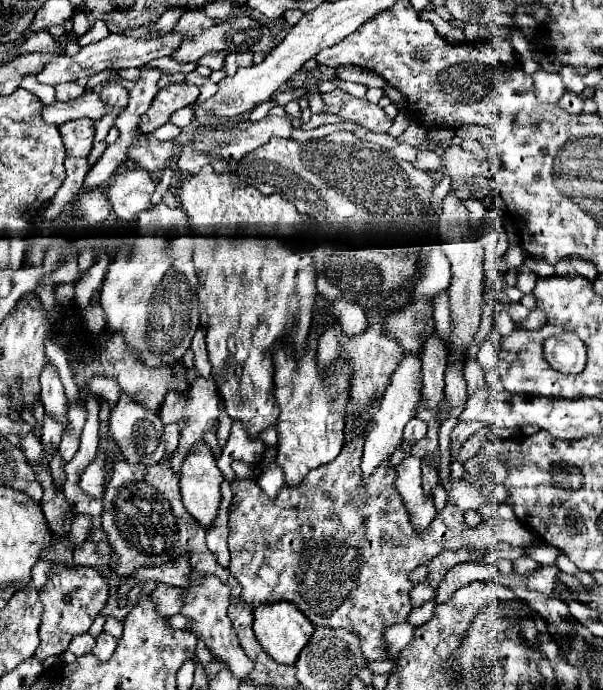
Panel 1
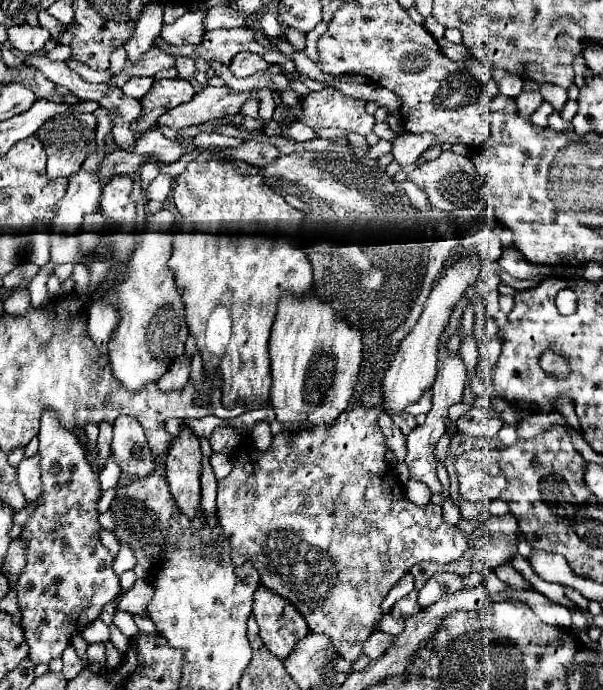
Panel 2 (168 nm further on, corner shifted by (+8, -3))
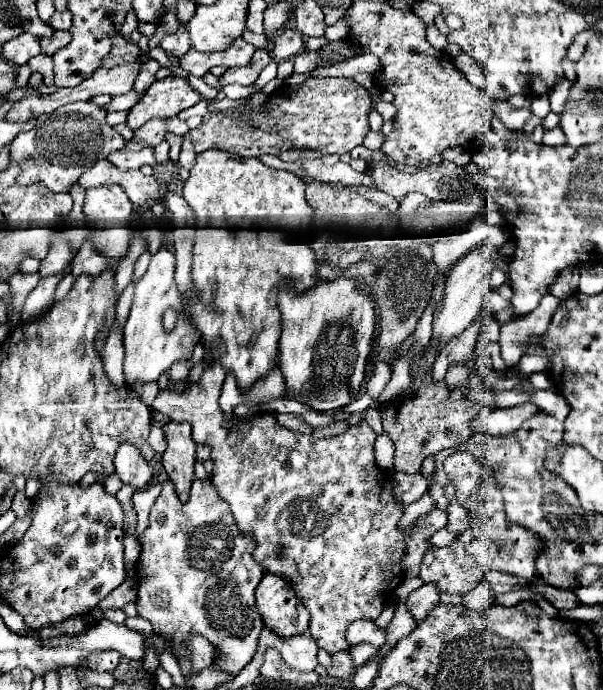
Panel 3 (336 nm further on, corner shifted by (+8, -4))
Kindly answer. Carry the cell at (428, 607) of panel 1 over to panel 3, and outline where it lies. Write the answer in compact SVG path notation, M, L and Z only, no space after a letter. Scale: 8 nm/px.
M356 621L348 625L346 639L352 645L366 641L372 643L374 647L382 647L386 643L386 629L380 629L374 621Z

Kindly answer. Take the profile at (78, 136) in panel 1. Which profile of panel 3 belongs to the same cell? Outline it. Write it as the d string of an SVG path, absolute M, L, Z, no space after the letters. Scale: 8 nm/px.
M86 101L68 103L52 113L40 115L30 131L16 135L10 145L10 155L22 167L22 173L18 177L20 183L28 185L40 181L50 191L60 193L68 191L72 183L76 183L80 175L88 171L88 167L92 167L92 163L106 159L112 151L118 151L122 147L124 139L106 123L106 111L92 101Z

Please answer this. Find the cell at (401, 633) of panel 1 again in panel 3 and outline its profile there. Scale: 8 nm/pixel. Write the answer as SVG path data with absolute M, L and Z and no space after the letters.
M360 643L360 645L354 645L352 649L350 649L350 657L352 657L352 661L356 663L356 667L360 667L360 665L364 665L364 663L368 663L370 659L374 659L376 657L376 647L374 645L370 645L370 643Z

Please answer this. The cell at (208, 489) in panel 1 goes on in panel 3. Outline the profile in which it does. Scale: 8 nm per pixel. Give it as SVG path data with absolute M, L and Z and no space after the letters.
M166 423L164 425L168 447L162 455L162 465L176 487L176 493L182 503L188 501L190 485L194 481L194 463L196 463L196 443L190 433L188 423Z

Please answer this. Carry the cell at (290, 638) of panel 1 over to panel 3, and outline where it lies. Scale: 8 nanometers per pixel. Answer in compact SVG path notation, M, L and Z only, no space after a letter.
M266 573L256 587L256 607L262 615L264 627L278 637L300 635L308 629L310 613L296 599L290 583L282 577Z

